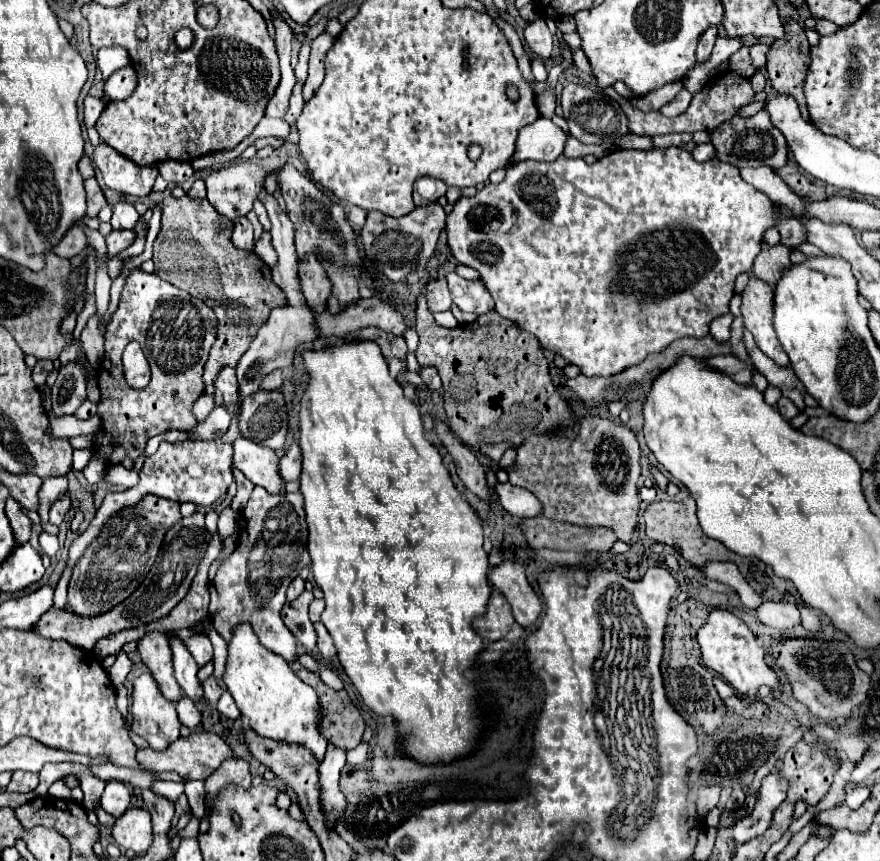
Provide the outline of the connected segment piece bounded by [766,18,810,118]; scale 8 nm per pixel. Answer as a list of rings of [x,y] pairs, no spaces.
[[[788,18],[782,24],[786,32],[784,38],[776,38],[766,52],[768,78],[776,92],[792,94],[800,106],[802,116],[808,118],[808,110],[802,94],[802,82],[806,78],[810,44],[806,40],[804,28],[794,18]]]

